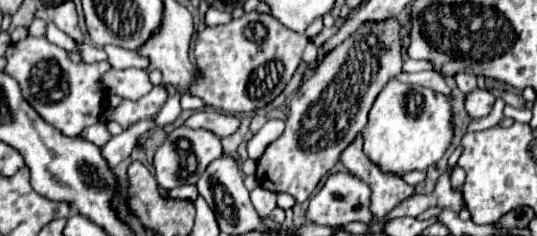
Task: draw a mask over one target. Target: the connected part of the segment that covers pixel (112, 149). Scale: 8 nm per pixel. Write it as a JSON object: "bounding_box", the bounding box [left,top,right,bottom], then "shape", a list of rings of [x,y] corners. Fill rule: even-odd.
{"bounding_box":[102,118,154,168],"shape":[[[144,118],[142,122],[134,122],[134,126],[126,128],[120,136],[112,136],[106,146],[102,146],[102,156],[114,168],[122,160],[130,156],[130,152],[138,146],[138,140],[154,128],[154,118]]]}

